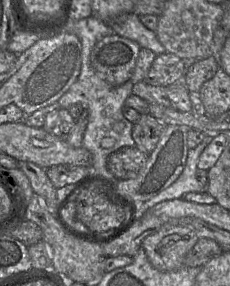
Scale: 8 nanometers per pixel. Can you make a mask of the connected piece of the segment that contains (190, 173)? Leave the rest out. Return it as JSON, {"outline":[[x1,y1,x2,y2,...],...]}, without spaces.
{"outline":[[212,137,205,139,195,148,189,149,185,167,179,177,165,190,153,198,143,202,136,207,136,221,149,211,156,204,173,199,182,199,189,192,205,192,206,187,202,187,197,181,196,171,199,156,210,143]]}

